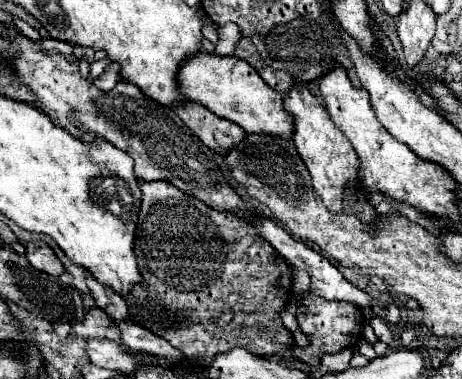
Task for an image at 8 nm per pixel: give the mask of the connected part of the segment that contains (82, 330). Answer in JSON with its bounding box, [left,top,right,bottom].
[70,307,120,341]

